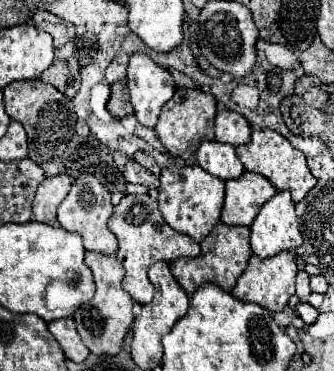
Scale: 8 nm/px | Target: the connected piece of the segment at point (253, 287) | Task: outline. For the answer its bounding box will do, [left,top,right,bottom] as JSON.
[232,252,298,312]

